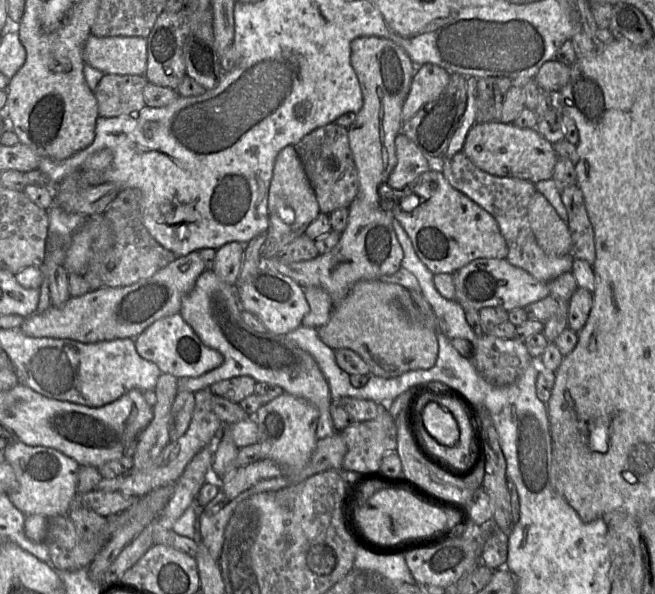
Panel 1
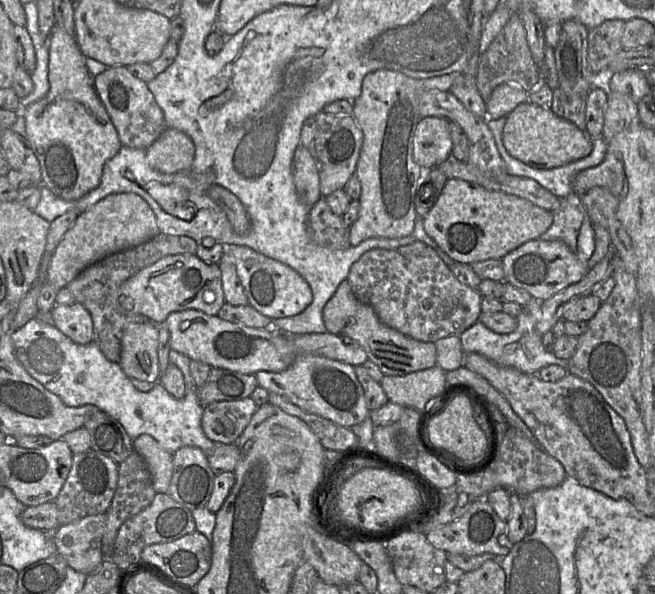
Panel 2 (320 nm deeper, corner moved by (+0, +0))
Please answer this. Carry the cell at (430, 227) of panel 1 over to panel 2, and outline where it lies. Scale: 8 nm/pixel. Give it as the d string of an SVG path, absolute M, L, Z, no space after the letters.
M453 178L447 180L438 200L422 221L426 233L450 258L472 264L487 259L502 259L521 244L539 239L553 219L552 211L526 198Z

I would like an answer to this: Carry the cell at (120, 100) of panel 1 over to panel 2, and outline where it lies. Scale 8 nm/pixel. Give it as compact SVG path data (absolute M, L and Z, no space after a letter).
M108 67L93 77L94 87L105 106L123 146L147 150L167 129L164 113L148 84L133 76L127 67Z

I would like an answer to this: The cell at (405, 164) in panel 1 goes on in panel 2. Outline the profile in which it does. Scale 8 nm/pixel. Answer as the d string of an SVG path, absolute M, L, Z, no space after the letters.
M424 117L417 124L413 137L413 158L422 168L438 166L452 155L453 142L449 119Z

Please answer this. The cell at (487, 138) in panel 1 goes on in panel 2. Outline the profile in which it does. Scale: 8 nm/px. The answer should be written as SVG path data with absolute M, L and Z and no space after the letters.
M529 101L520 103L506 116L502 137L511 156L538 169L562 166L586 157L593 150L593 138L587 131L557 116L550 108Z

